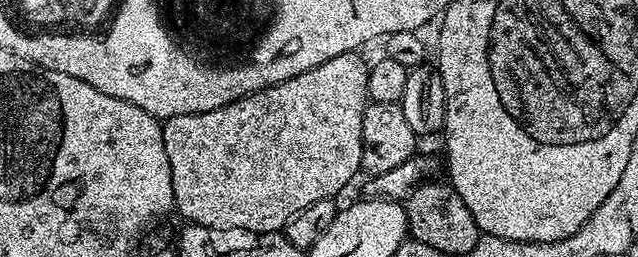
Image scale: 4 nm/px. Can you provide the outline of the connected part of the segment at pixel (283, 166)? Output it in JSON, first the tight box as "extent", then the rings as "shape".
{"extent":[161,51,370,232],"shape":[[[360,51],[339,54],[303,74],[295,74],[295,78],[287,78],[275,86],[267,86],[249,96],[239,98],[227,106],[219,106],[219,110],[207,110],[199,114],[183,114],[161,125],[163,130],[163,146],[167,146],[167,162],[171,162],[171,182],[173,183],[173,202],[176,211],[189,224],[198,224],[211,230],[235,230],[242,228],[248,232],[281,232],[285,224],[299,214],[299,210],[307,210],[315,202],[332,200],[340,197],[340,192],[361,172],[361,151],[363,150],[363,114],[365,105],[370,103],[367,94],[367,74],[369,64],[361,57]]]}

